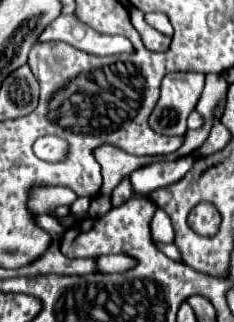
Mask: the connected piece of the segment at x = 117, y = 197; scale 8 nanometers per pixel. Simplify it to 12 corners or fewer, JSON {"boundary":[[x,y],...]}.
{"boundary":[[129,177],[113,191],[113,207],[123,205],[131,195]]}

